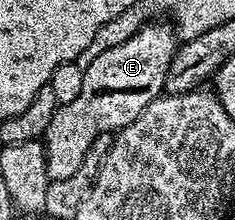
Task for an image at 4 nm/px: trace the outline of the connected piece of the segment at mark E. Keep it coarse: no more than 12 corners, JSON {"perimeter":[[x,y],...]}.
{"perimeter":[[141,26],[84,70],[46,128],[46,172],[66,180],[90,144],[165,93],[178,35]]}

